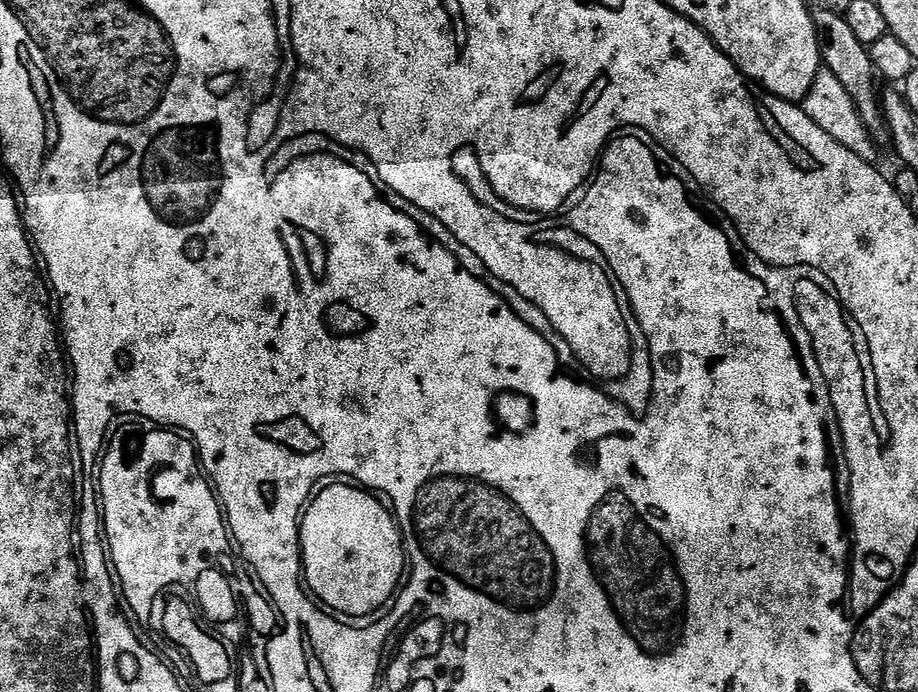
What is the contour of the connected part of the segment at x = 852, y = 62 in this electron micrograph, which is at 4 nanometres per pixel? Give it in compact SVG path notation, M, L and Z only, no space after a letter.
M828 8L815 9L812 12L812 21L818 38L823 67L830 69L834 78L838 78L838 82L842 82L842 86L846 86L846 90L856 102L856 109L862 122L872 134L872 139L876 141L877 145L887 145L890 137L882 115L881 101L878 96L876 100L876 92L872 89L874 69L869 49L862 42L858 42L858 38L854 38L854 33L850 30L850 22L846 22L839 11L836 13L831 12Z

